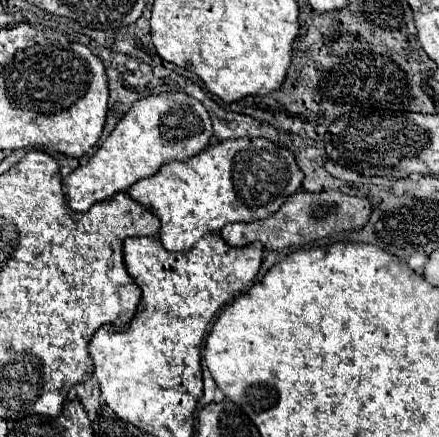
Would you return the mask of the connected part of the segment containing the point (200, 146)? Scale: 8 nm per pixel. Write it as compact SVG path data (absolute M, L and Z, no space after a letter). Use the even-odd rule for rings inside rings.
M187 93L145 97L125 113L87 165L75 169L67 179L63 179L65 201L73 211L85 213L95 203L107 201L113 195L127 191L137 181L153 177L169 161L195 157L209 145L211 135L213 127L207 109Z

